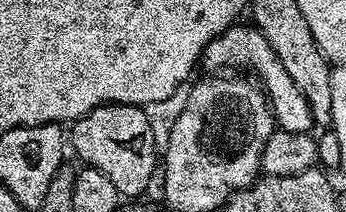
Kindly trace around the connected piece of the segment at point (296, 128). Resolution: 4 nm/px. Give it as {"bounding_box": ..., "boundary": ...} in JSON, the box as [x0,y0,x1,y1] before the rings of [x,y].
{"bounding_box":[200,24,315,133],"boundary":[[[242,24],[231,25],[216,39],[212,39],[212,43],[208,43],[208,47],[204,47],[200,58],[201,68],[206,68],[206,71],[222,68],[234,69],[230,71],[255,69],[259,77],[257,80],[260,82],[266,99],[270,103],[270,109],[274,113],[277,128],[293,133],[310,133],[315,128],[315,123],[312,119],[312,111],[308,107],[304,95],[300,93],[300,87],[296,87],[296,83],[292,83],[292,78],[288,76],[288,71],[284,71],[284,63],[280,63],[276,54],[268,51],[265,35],[253,24]]]}

